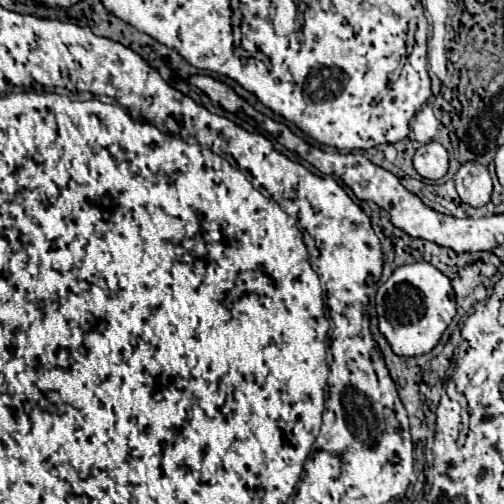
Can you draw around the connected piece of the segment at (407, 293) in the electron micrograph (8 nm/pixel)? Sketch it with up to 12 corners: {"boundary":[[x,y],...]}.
{"boundary":[[432,264],[398,266],[376,294],[398,356],[430,352],[456,316]]}

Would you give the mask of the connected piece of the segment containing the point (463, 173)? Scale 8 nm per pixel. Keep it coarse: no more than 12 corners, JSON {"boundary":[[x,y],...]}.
{"boundary":[[466,162],[454,176],[464,204],[484,206],[492,178],[480,162]]}

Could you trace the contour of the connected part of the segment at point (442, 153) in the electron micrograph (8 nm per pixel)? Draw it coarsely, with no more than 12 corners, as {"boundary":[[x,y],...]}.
{"boundary":[[440,142],[414,154],[414,168],[426,180],[448,170],[448,152]]}

